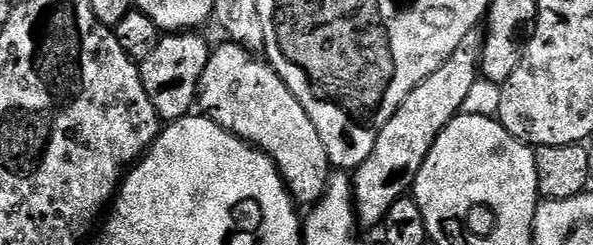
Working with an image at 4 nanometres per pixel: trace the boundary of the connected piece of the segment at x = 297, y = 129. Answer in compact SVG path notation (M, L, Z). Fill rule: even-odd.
M226 43L212 51L205 74L201 74L198 111L227 133L238 136L242 143L265 153L283 175L296 205L315 204L322 196L324 199L333 169L317 126L313 126L301 102L293 98L289 86L281 82L270 64L256 58L241 44Z

